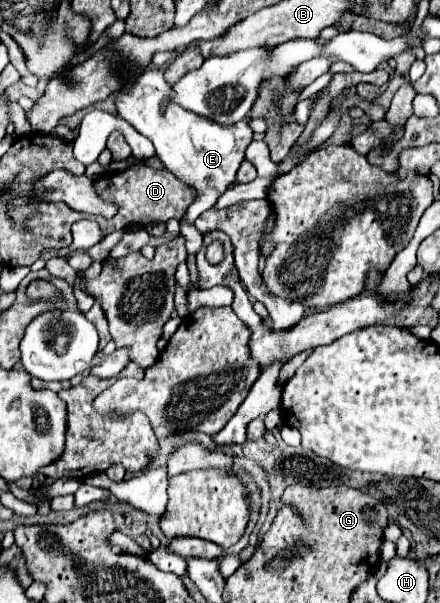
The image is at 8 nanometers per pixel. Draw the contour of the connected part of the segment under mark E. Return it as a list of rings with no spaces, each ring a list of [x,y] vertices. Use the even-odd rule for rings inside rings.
[[[164,67],[146,69],[132,77],[134,81],[124,91],[116,93],[116,105],[118,115],[154,143],[156,155],[160,157],[164,167],[180,181],[196,189],[196,197],[184,217],[188,223],[192,223],[198,215],[214,207],[218,197],[236,183],[236,171],[244,161],[246,147],[252,141],[252,129],[248,127],[248,119],[242,119],[234,125],[218,125],[216,121],[198,117],[196,113],[190,113],[176,103],[170,103],[166,107],[166,113],[162,113],[160,103],[170,95],[172,89],[164,79],[164,71]]]

